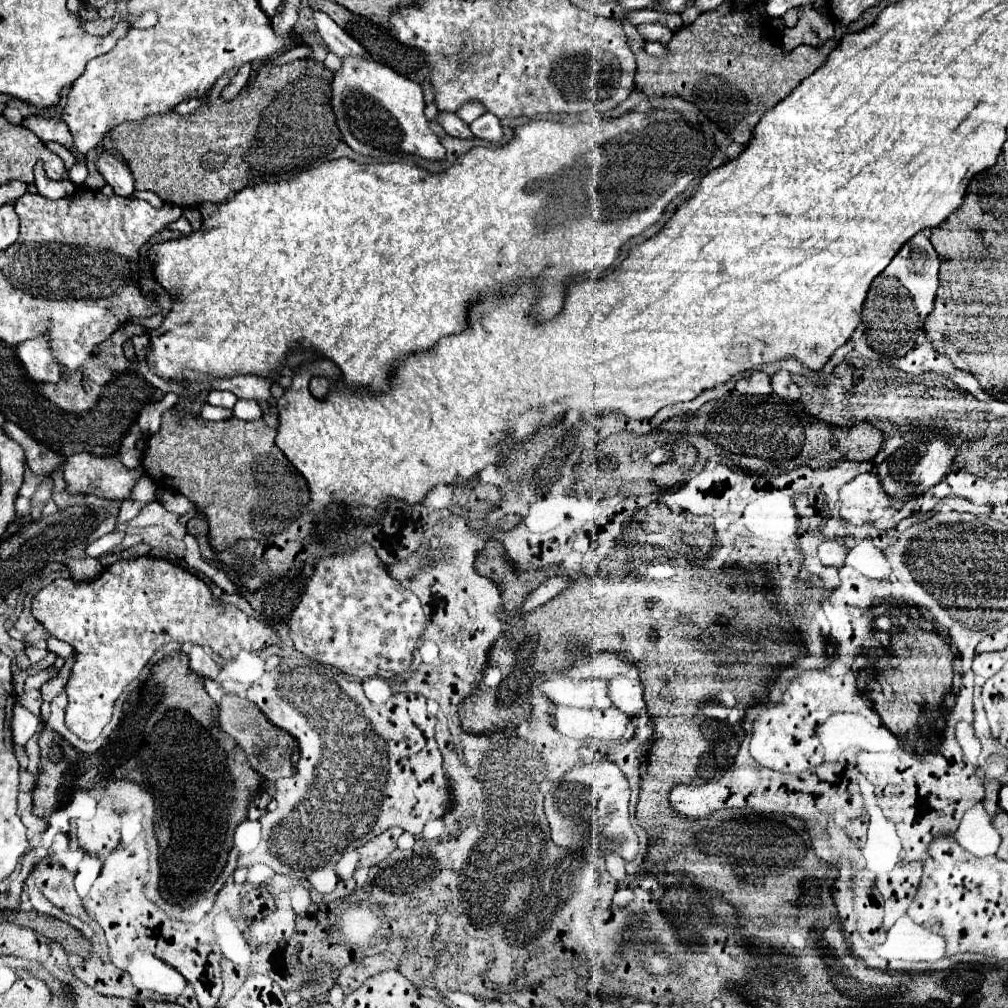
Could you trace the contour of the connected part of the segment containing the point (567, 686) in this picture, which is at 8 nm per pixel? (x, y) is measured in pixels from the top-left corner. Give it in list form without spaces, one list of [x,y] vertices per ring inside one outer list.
[[[556,676],[538,684],[538,690],[546,694],[554,704],[576,706],[576,708],[606,708],[610,698],[606,694],[606,682],[598,680],[572,680]]]

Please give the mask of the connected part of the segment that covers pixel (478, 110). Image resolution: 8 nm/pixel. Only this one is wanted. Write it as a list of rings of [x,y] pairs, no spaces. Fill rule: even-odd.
[[[468,102],[468,104],[464,104],[456,114],[464,120],[464,122],[473,122],[478,118],[478,116],[482,116],[486,112],[486,108],[482,106],[482,104],[478,104],[478,102]]]

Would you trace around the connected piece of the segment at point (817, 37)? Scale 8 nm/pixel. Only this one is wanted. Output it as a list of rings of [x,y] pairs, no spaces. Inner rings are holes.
[[[802,6],[802,18],[794,28],[786,28],[780,34],[780,44],[784,52],[798,48],[800,44],[808,44],[812,48],[820,48],[826,38],[832,36],[832,20],[824,14],[814,12],[812,6]]]

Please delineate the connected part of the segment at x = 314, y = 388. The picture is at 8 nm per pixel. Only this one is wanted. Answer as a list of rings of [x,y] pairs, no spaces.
[[[314,378],[310,382],[310,392],[316,396],[316,398],[324,398],[328,394],[328,388],[330,388],[330,382],[326,378]]]

